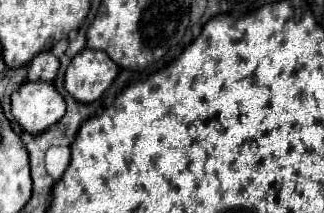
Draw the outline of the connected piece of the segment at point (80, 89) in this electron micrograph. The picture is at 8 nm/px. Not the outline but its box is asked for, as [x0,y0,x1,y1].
[65,48,119,102]

